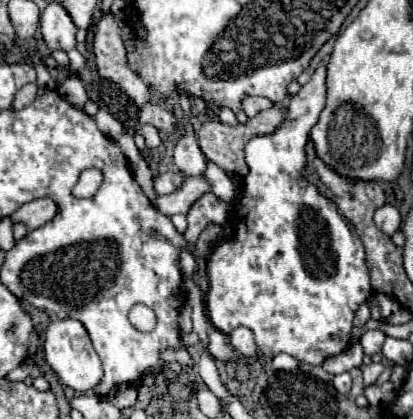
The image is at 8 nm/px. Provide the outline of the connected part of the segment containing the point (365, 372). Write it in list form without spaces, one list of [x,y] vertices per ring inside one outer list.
[[[362,364],[360,370],[362,370],[362,376],[364,376],[364,384],[372,384],[380,376],[380,372],[384,370],[384,366],[382,364],[368,364],[368,366]]]

